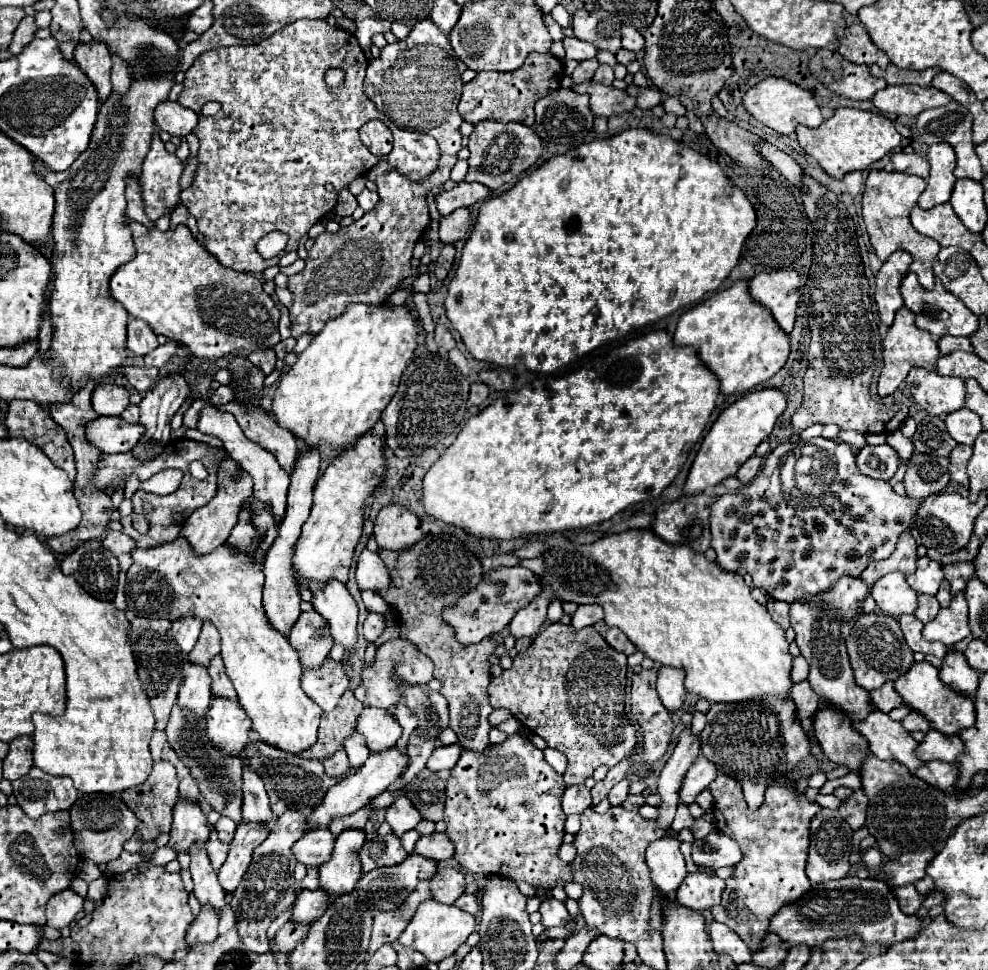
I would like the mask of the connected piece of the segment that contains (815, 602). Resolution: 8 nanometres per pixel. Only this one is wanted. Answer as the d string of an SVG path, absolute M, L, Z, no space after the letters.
M841 577L831 589L809 597L807 601L795 601L789 605L791 627L797 633L797 645L801 655L809 663L809 677L813 691L827 699L831 705L841 707L853 721L861 721L871 711L869 693L855 685L853 669L849 665L849 655L845 649L845 637L853 629L853 621L861 615L859 605L869 595L869 585L861 577Z

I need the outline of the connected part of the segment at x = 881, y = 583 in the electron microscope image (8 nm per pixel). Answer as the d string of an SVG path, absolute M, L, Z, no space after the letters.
M889 573L881 577L873 585L871 597L885 615L891 615L895 619L905 613L913 613L917 605L917 593L907 585L905 575L901 573Z

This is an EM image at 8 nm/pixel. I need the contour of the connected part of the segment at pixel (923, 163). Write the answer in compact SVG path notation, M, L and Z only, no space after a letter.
M895 153L891 157L891 163L893 163L893 169L895 171L901 171L901 173L911 173L911 175L919 175L923 179L929 177L929 163L927 159L923 159L921 155L915 155L915 153Z

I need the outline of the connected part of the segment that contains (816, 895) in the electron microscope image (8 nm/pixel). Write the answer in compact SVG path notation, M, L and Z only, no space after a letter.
M843 877L839 881L827 881L811 885L811 889L799 897L799 901L783 905L769 923L769 933L779 935L789 945L819 947L827 939L859 935L863 943L881 943L891 947L893 943L915 939L921 929L921 917L905 915L889 885L877 879Z

